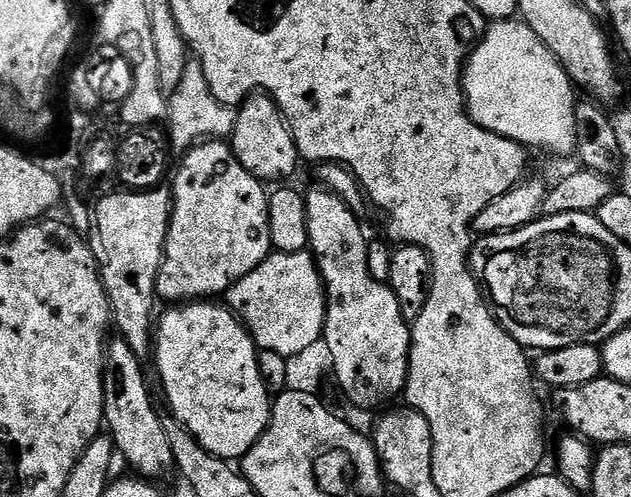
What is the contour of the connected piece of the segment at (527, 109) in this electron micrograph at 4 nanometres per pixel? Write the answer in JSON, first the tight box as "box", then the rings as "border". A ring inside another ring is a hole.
{"box":[463,19,577,157],"border":[[[521,19],[488,24],[487,32],[472,49],[463,71],[463,97],[467,100],[467,116],[472,117],[481,128],[493,131],[505,139],[524,147],[536,145],[559,157],[567,157],[570,153],[572,156],[576,152],[575,93],[577,94],[576,86],[571,84],[571,76],[563,70],[561,62]]]}

